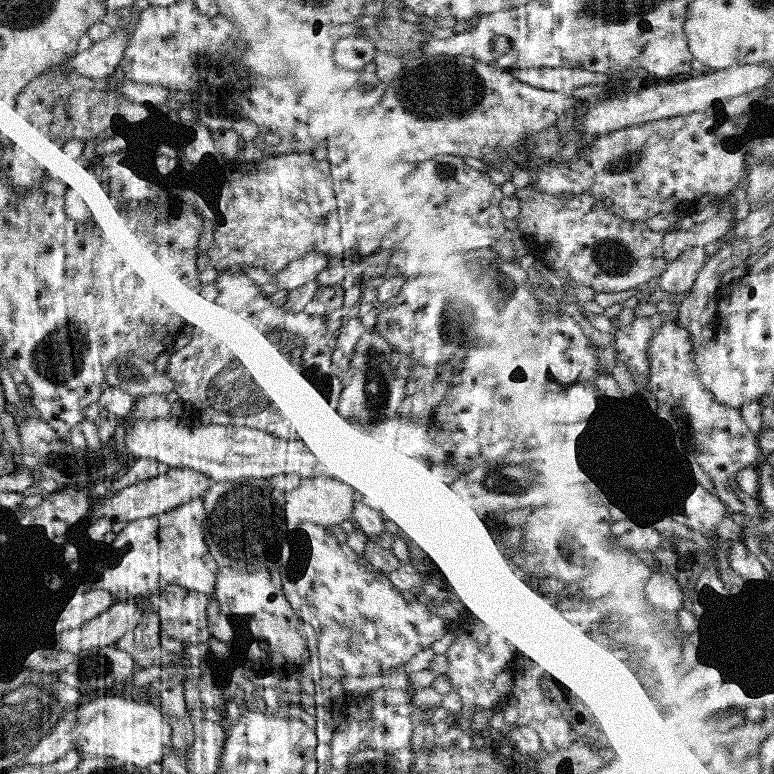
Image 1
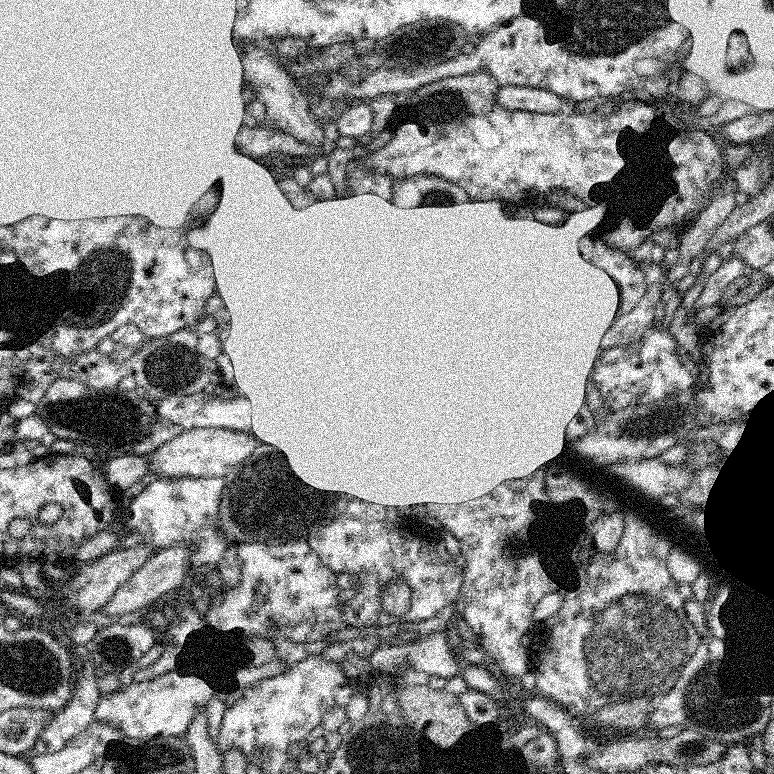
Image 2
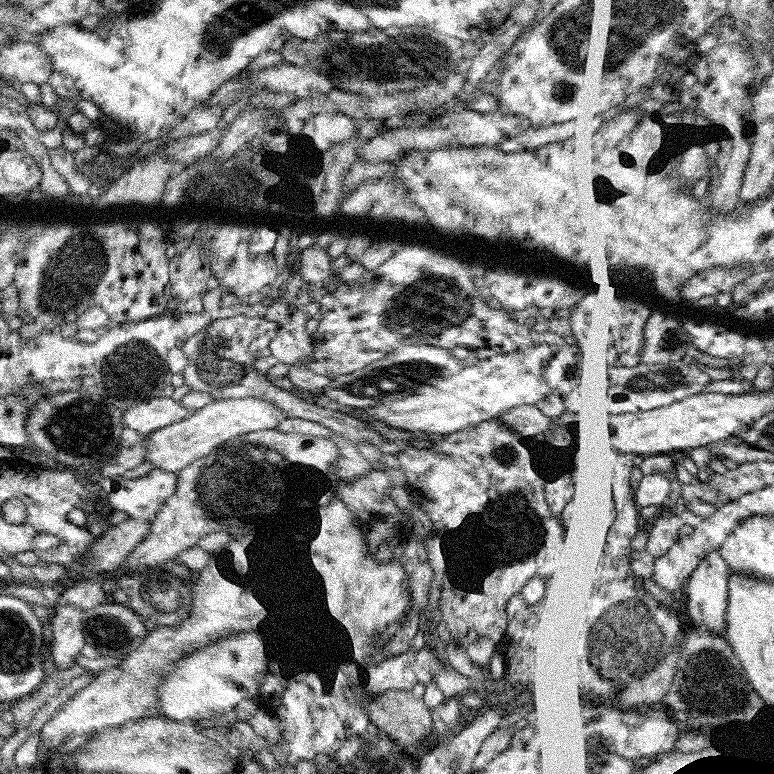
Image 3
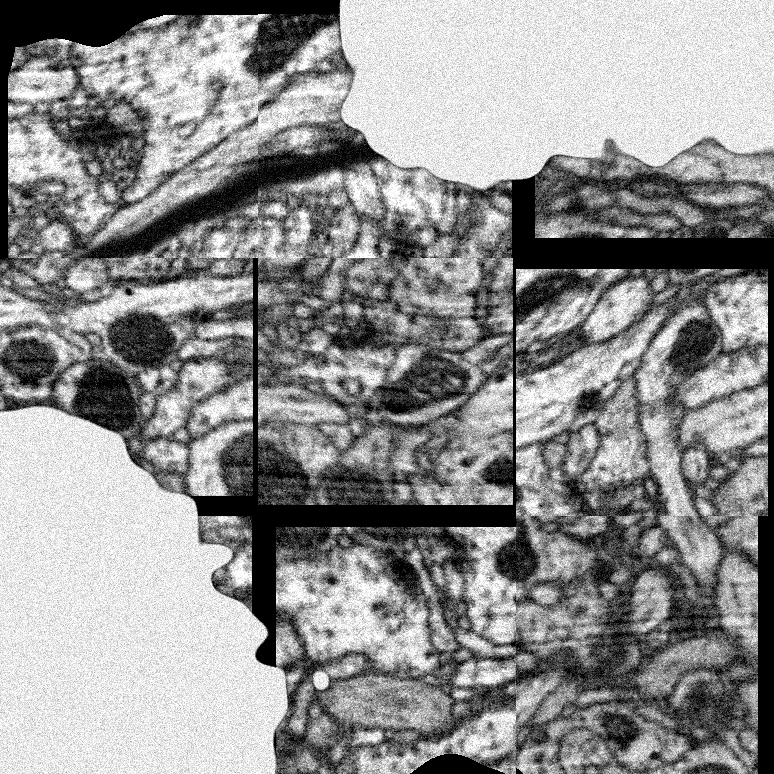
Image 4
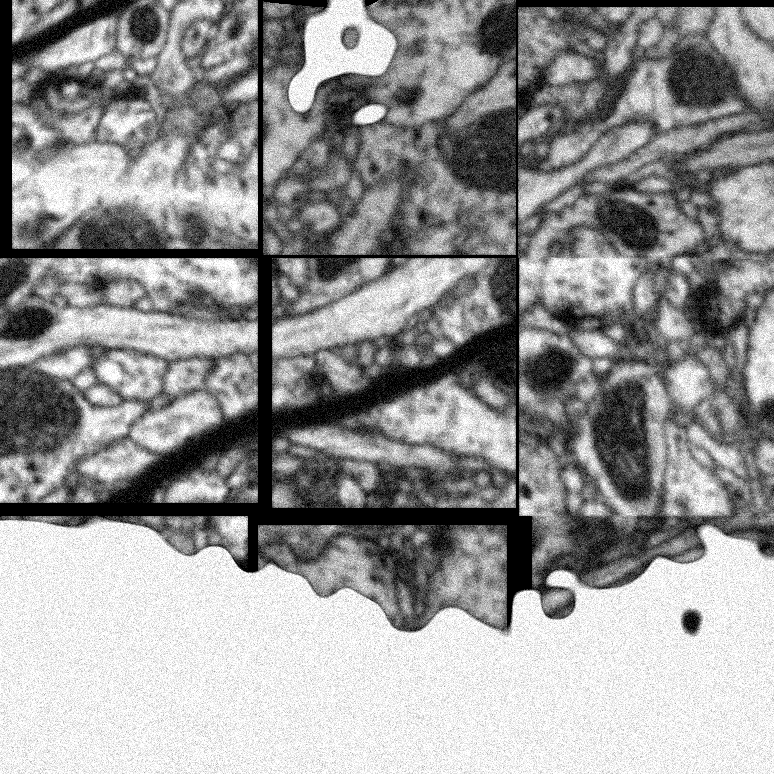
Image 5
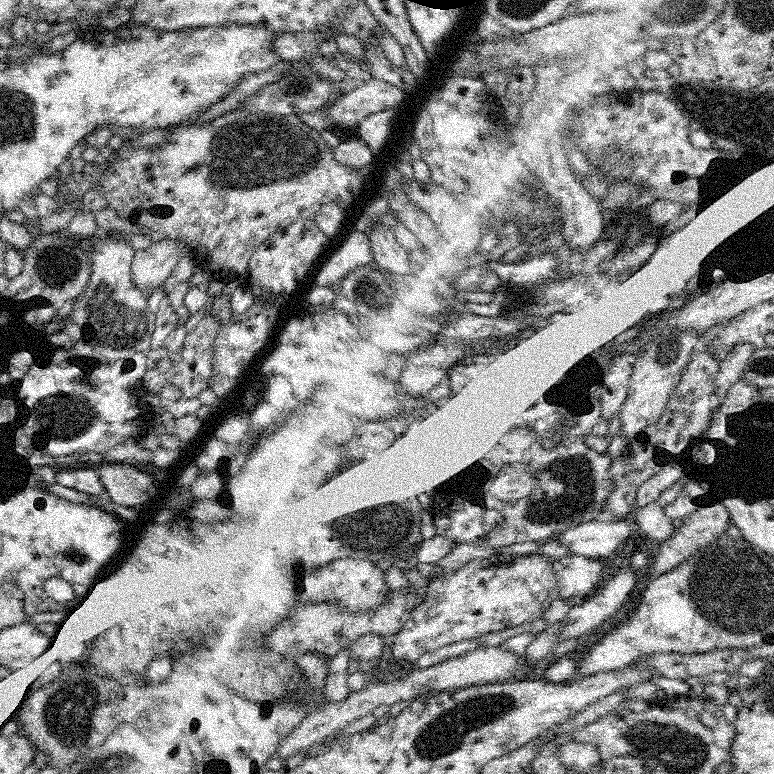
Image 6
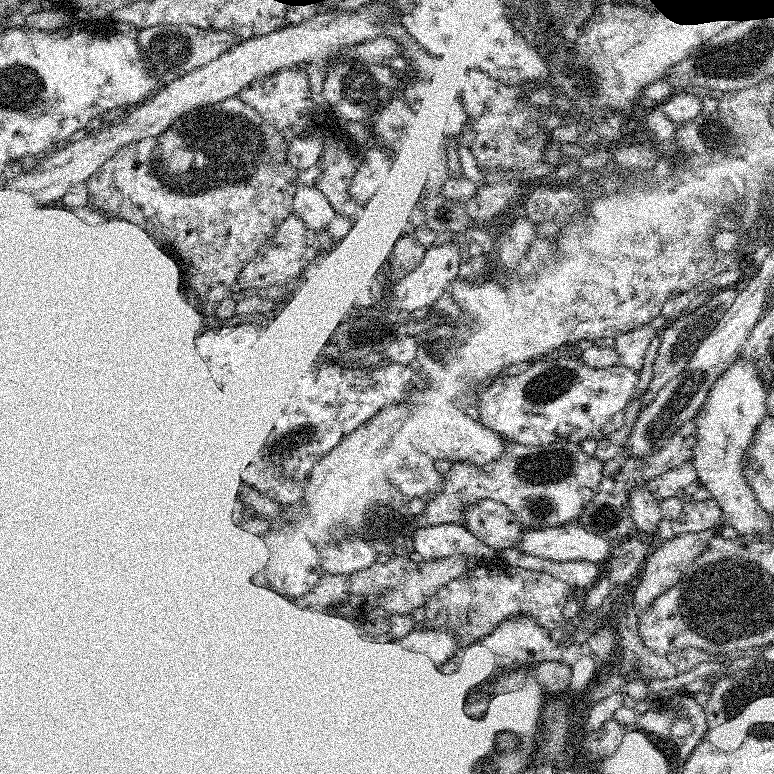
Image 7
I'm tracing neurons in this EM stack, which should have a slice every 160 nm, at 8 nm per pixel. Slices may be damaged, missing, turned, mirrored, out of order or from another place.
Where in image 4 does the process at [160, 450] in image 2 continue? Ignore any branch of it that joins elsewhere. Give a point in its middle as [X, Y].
[288, 404]

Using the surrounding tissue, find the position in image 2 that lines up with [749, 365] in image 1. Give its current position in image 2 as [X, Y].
[736, 398]

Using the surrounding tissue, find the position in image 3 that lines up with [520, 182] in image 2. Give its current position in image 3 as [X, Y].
[493, 224]

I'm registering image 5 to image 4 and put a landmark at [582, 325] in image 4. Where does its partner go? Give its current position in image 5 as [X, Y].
[599, 565]

